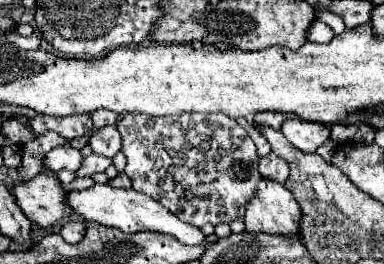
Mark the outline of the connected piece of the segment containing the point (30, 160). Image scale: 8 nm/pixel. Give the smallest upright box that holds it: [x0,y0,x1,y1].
[19,134,65,180]

